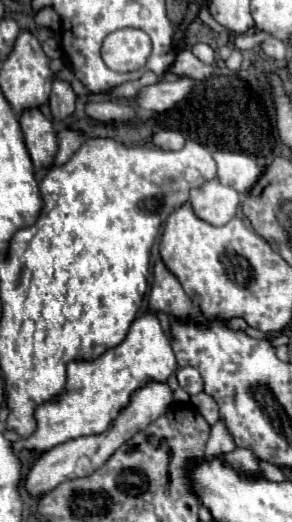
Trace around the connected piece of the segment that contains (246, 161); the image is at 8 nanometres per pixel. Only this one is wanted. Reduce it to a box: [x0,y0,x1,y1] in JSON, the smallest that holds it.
[214,150,262,194]

